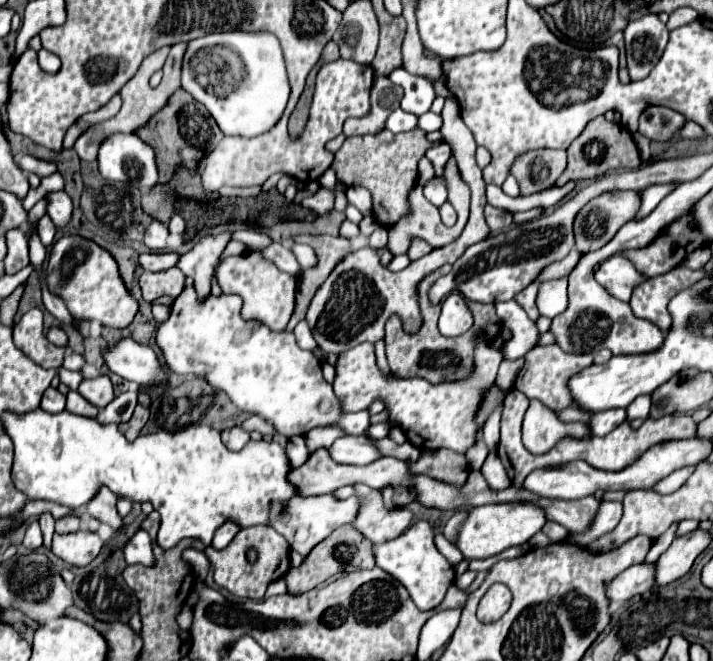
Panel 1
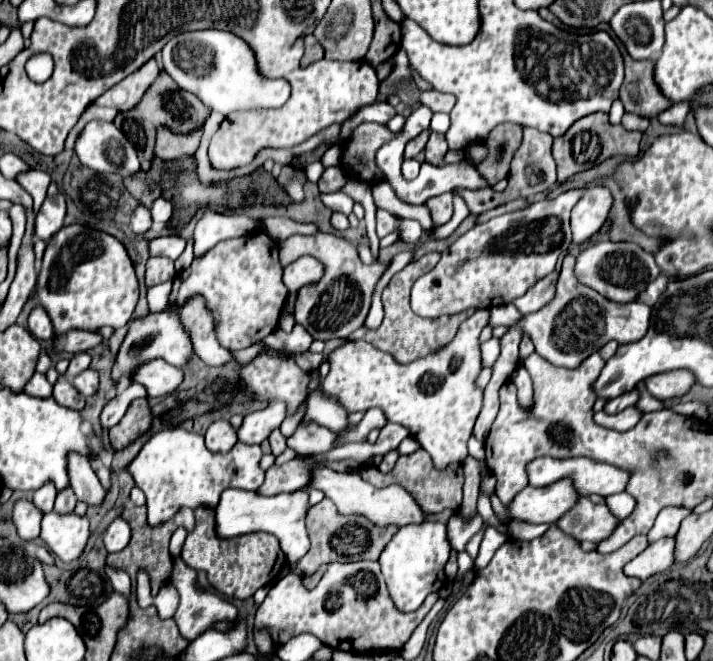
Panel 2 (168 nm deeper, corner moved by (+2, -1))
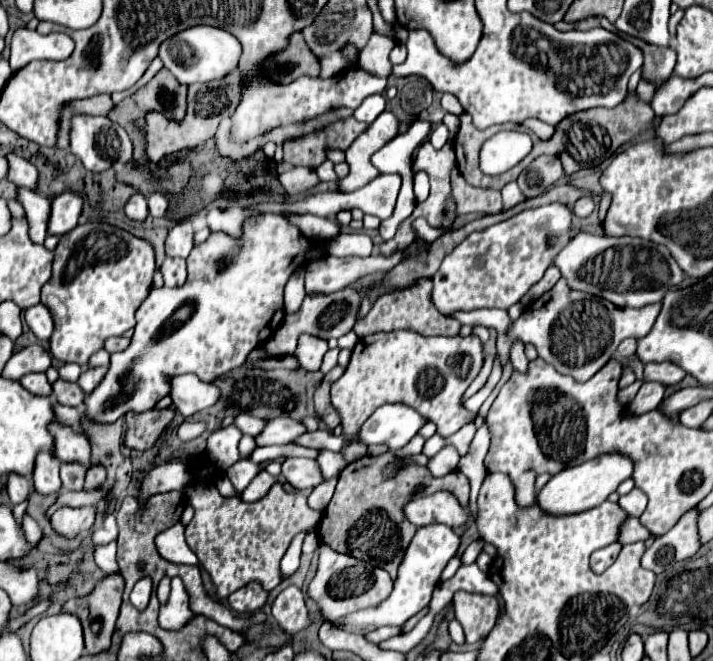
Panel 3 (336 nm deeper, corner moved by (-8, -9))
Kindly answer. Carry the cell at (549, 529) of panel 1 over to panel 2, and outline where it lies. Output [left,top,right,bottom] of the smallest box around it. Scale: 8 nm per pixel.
[508,520,548,540]

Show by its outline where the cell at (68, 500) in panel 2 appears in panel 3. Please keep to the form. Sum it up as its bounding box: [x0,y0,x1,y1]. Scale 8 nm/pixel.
[60,464,84,492]

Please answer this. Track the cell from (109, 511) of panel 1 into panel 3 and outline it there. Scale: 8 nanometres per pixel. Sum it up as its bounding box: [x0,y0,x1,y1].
[50,422,92,470]

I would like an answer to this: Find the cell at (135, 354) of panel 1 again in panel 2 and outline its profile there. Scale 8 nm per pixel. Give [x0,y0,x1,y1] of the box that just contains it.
[134,360,184,396]

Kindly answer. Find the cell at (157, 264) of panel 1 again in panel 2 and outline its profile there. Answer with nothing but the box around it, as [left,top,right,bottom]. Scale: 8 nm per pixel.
[150,236,186,260]

